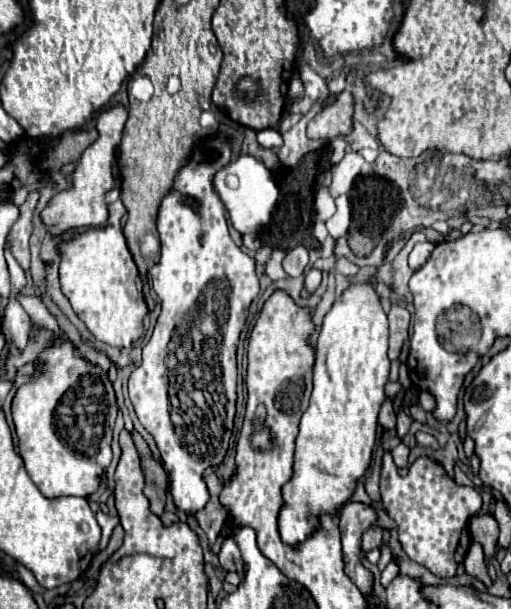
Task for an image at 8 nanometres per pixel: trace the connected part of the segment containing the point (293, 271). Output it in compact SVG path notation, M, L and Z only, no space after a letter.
M297 246L293 250L289 250L283 258L283 270L289 274L289 276L301 276L307 268L307 262L309 262L309 254L303 246Z

